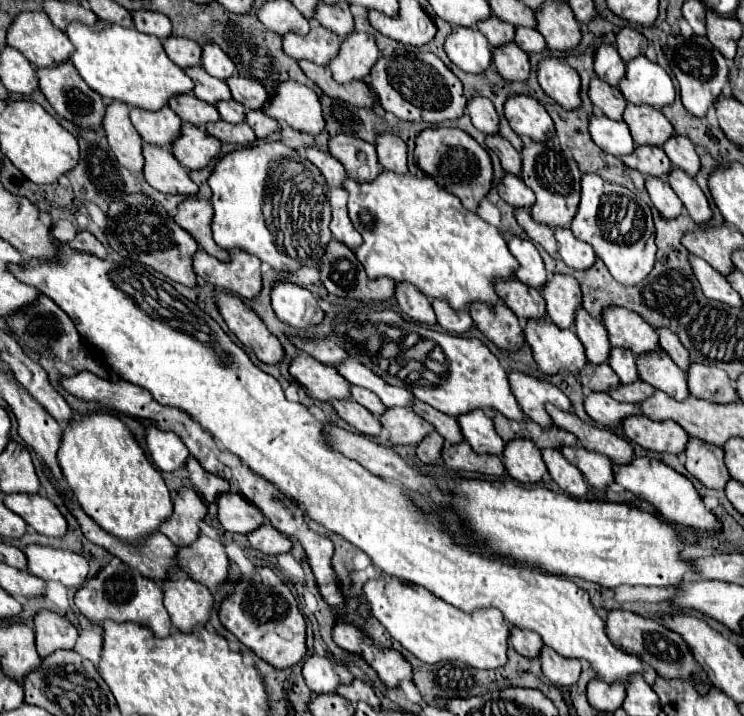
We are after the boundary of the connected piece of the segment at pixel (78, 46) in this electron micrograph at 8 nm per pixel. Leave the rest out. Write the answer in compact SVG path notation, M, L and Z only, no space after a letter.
M100 19L94 25L70 21L64 33L74 45L70 61L78 69L80 77L102 97L118 99L132 107L158 111L172 95L188 93L194 87L184 69L168 59L162 41L154 35L140 33L134 27L104 23Z

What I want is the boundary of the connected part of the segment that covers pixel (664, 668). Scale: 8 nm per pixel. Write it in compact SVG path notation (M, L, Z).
M614 609L614 611L606 613L606 631L608 631L608 637L612 639L612 643L616 643L624 651L634 653L640 659L644 659L660 677L666 677L666 679L686 679L686 677L690 677L690 671L696 671L696 673L702 671L700 665L696 663L694 655L686 647L684 639L678 633L668 631L666 627L660 627L660 623L656 623L652 619L644 619L644 617L636 615L636 613L630 613L630 611Z

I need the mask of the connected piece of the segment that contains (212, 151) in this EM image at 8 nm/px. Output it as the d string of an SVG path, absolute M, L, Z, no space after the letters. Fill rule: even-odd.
M182 123L182 133L170 147L172 155L186 169L202 169L220 153L220 141L216 137L208 135L204 127L192 127L188 123Z

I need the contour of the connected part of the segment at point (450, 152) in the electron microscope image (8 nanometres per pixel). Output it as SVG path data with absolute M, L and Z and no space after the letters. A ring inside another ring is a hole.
M424 129L416 137L414 157L418 167L430 175L440 187L456 195L468 211L476 211L478 203L486 197L492 187L492 161L484 147L480 147L466 131L462 129Z

